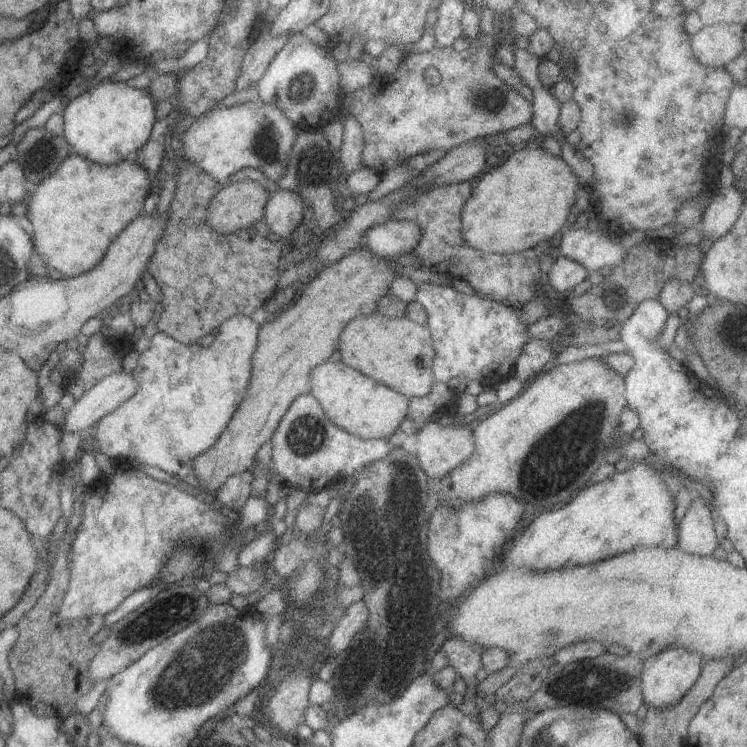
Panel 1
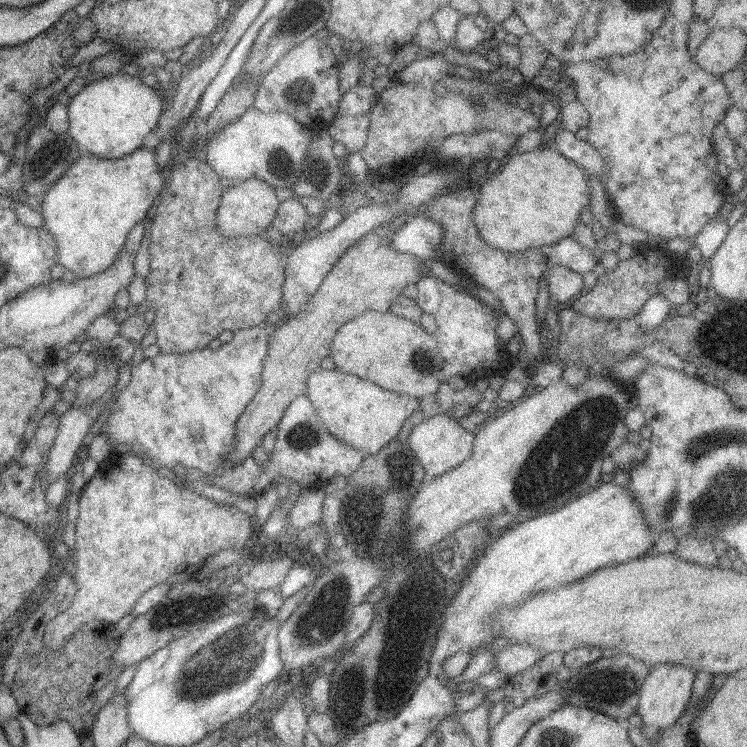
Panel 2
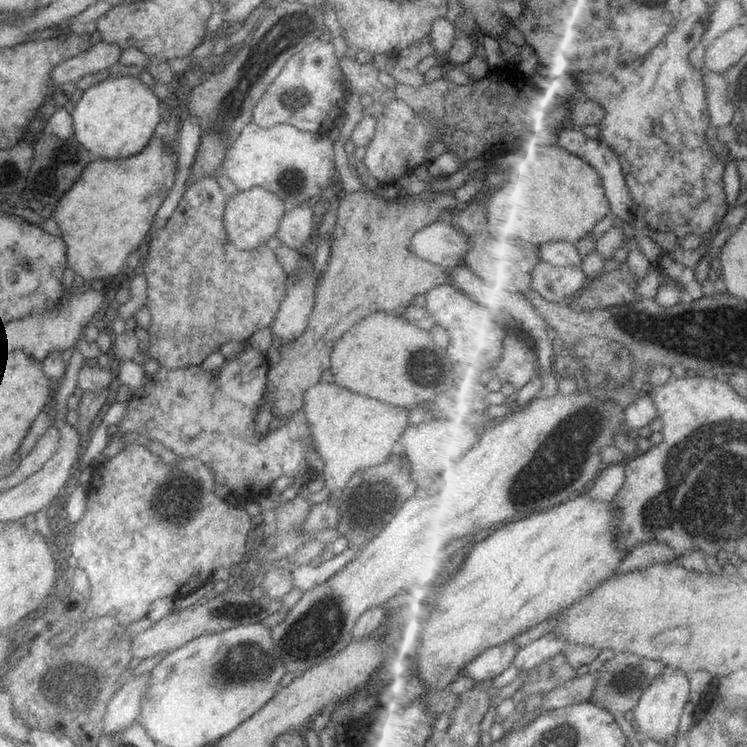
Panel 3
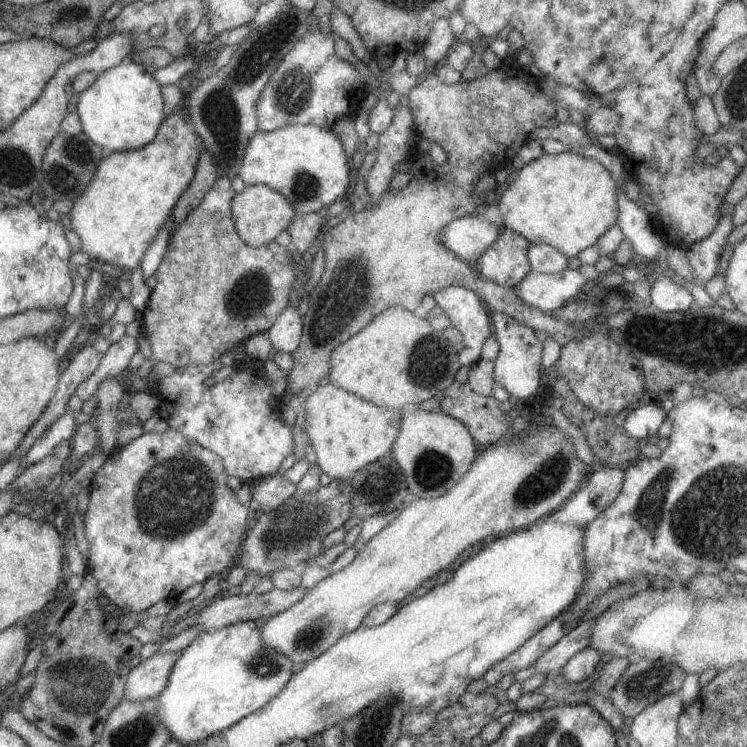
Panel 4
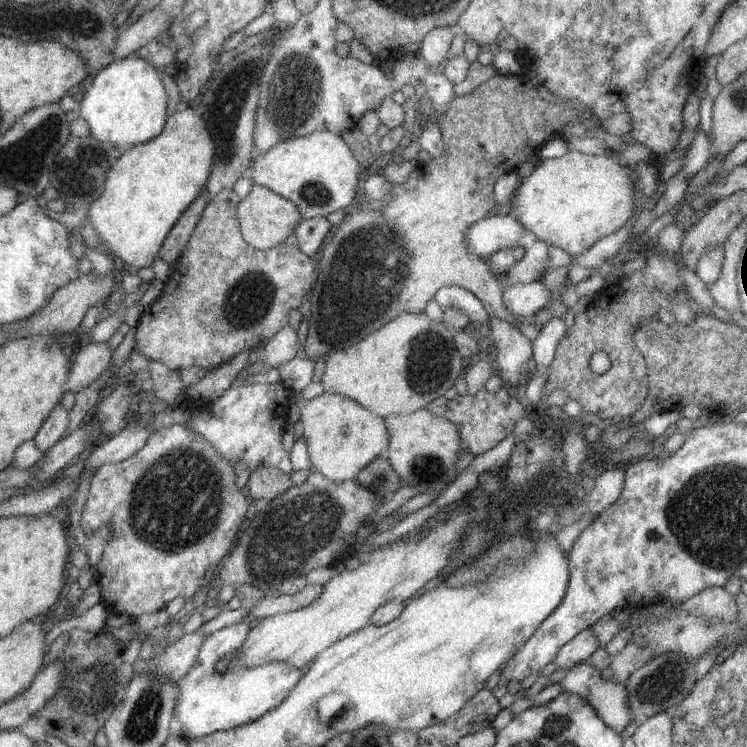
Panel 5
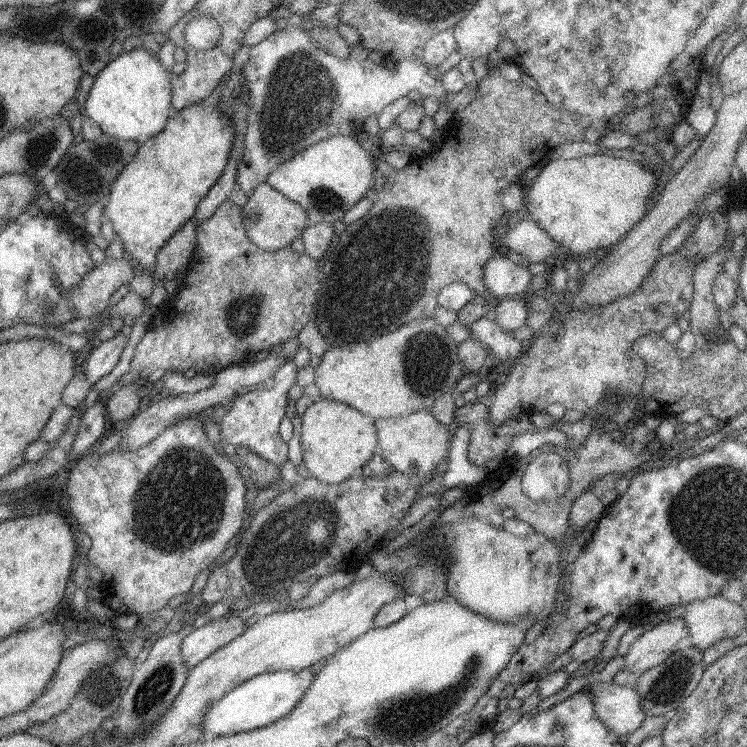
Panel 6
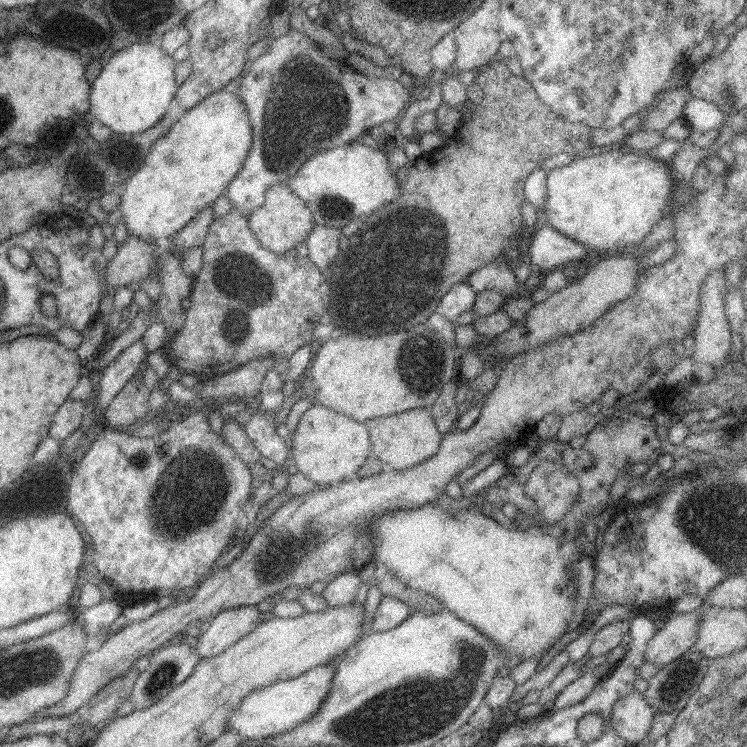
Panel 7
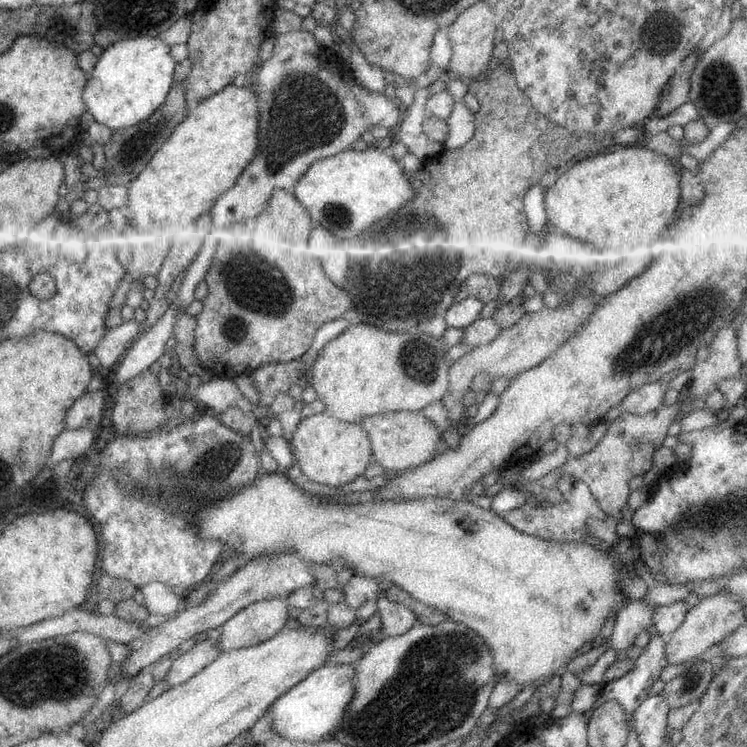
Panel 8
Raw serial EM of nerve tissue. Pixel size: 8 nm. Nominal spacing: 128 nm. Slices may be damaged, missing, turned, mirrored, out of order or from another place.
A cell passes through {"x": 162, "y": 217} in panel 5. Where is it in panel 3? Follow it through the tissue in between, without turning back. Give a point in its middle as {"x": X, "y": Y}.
{"x": 106, "y": 216}

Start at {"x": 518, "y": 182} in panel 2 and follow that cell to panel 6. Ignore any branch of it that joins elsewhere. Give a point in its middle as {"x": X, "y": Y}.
{"x": 585, "y": 203}

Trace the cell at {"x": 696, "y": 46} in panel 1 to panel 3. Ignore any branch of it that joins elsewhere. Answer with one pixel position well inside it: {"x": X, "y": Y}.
{"x": 724, "y": 52}

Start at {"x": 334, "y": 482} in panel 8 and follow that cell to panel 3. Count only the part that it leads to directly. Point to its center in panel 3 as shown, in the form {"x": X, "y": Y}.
{"x": 351, "y": 432}

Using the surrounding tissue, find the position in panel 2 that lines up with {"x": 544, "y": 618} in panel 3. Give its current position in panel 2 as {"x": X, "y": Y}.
{"x": 543, "y": 623}

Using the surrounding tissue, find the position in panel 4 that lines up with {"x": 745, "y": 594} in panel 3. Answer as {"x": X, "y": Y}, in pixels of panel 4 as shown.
{"x": 744, "y": 599}

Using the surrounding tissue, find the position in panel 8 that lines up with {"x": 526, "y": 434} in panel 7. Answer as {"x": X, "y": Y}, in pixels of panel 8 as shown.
{"x": 533, "y": 434}

